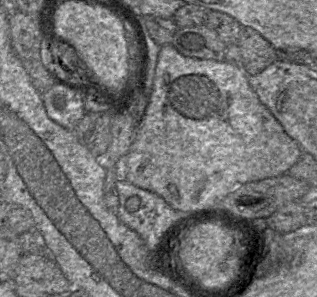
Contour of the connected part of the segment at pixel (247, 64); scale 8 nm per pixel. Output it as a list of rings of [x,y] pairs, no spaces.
[[[241,26],[238,47],[243,70],[248,76],[261,73],[279,58],[279,52],[250,27]]]

